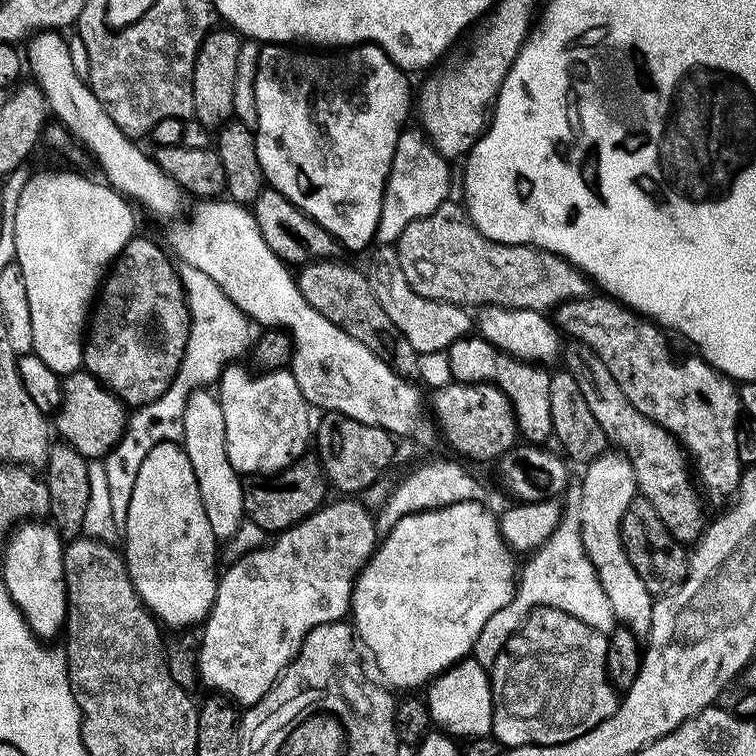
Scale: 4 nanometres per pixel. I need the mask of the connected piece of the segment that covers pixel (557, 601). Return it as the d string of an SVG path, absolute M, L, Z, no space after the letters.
M565 515L554 534L550 534L548 544L551 546L541 547L538 552L541 572L539 603L543 607L557 608L570 614L595 632L611 632L618 621L610 606L610 598L606 598L606 590L602 590L602 582L598 582L598 574L584 552L579 515Z

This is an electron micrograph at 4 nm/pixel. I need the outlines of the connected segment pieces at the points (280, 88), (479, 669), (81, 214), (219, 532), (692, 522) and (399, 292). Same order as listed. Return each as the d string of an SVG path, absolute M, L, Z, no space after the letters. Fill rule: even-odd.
M268 42L261 47L258 66L256 67L256 81L254 82L254 98L258 106L256 119L256 149L258 162L262 166L262 174L267 187L278 190L295 208L301 208L309 218L318 222L322 230L326 230L336 241L341 249L349 248L352 252L360 252L369 243L376 239L378 230L378 214L382 214L382 194L384 183L390 174L390 166L394 158L394 146L398 146L398 138L405 131L408 120L408 107L413 107L414 96L408 93L408 80L403 68L400 68L388 55L375 44L357 44L344 46L339 50L304 50L299 52L299 47L286 44Z
M465 658L427 685L426 703L432 723L453 738L486 736L492 731L494 702L489 669L474 658Z
M37 171L23 187L15 215L14 263L22 270L22 282L26 282L26 298L30 298L34 355L42 358L42 362L46 362L50 370L60 373L61 377L69 376L83 365L84 338L90 305L110 265L137 231L136 220L132 217L133 205L115 188L97 180L79 176L76 172Z
M199 390L193 392L185 404L185 414L181 420L184 436L182 447L186 458L190 458L190 466L194 466L194 476L198 478L198 492L202 494L202 506L206 506L206 518L210 521L210 530L214 530L217 541L226 542L238 530L238 526L244 523L244 489L241 473L230 466L230 454L226 454L226 418L219 399L212 396L211 391Z
M572 342L563 349L563 360L563 367L578 382L578 390L582 390L582 398L586 398L586 406L590 406L598 426L602 426L609 441L628 459L634 470L639 495L645 496L650 506L658 510L658 518L666 522L666 530L670 530L670 534L674 534L676 540L685 546L695 545L704 535L706 527L705 501L690 475L690 464L680 441L671 436L662 426L646 418L644 414L638 414L634 406L630 406L618 382L610 378L610 370L602 366L602 358L585 350L582 345Z
M380 246L377 252L369 258L369 268L366 268L368 285L378 298L378 306L386 310L390 322L398 326L398 330L414 346L414 350L421 352L443 352L456 340L462 340L469 335L474 328L474 320L467 316L465 309L458 304L447 304L441 300L431 300L420 296L406 282L406 274L402 274L402 266L398 262L398 254L395 247Z

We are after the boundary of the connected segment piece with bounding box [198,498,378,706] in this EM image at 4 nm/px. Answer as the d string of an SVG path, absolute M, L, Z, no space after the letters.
M336 498L331 502L325 503L317 512L310 514L302 522L298 522L292 528L287 528L285 532L279 533L273 542L265 543L264 547L246 553L240 560L229 563L223 571L219 573L216 581L216 597L212 603L212 608L208 611L207 620L203 621L202 629L204 633L198 636L198 651L200 654L200 666L198 669L198 680L201 685L212 688L217 693L231 698L237 705L251 706L263 698L270 689L276 684L276 680L284 671L287 670L293 658L300 652L302 642L319 624L335 624L343 621L349 615L350 605L352 603L352 587L356 585L356 577L360 575L361 568L367 564L373 552L378 547L378 531L373 513L368 513L369 509L363 503L359 504L356 498Z

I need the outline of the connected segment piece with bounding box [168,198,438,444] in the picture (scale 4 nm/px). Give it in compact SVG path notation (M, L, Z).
M212 198L207 202L197 203L196 213L189 224L176 228L169 234L168 240L177 252L179 259L186 264L193 264L198 270L208 274L244 312L252 322L264 324L268 328L283 328L292 339L292 362L290 371L298 382L298 390L308 400L313 409L320 408L324 412L337 412L346 418L354 418L358 422L366 422L366 426L378 426L392 433L393 437L409 436L420 444L428 444L437 439L438 432L427 411L420 412L420 392L411 379L398 375L395 370L378 354L374 354L362 342L350 338L346 330L334 326L306 298L302 298L302 290L296 285L289 265L279 260L266 246L266 238L256 225L256 218L245 205L225 202L220 198Z

